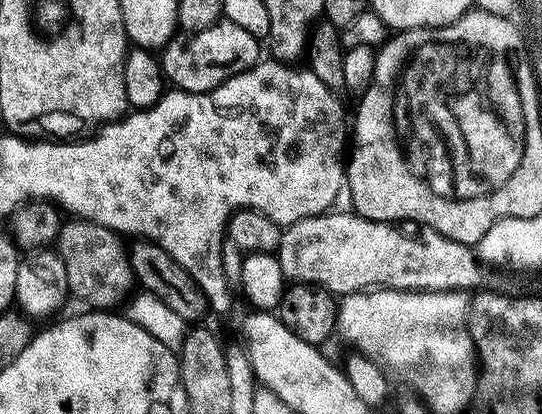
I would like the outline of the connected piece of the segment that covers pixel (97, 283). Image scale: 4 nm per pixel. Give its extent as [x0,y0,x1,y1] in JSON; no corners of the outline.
[58,220,134,308]

